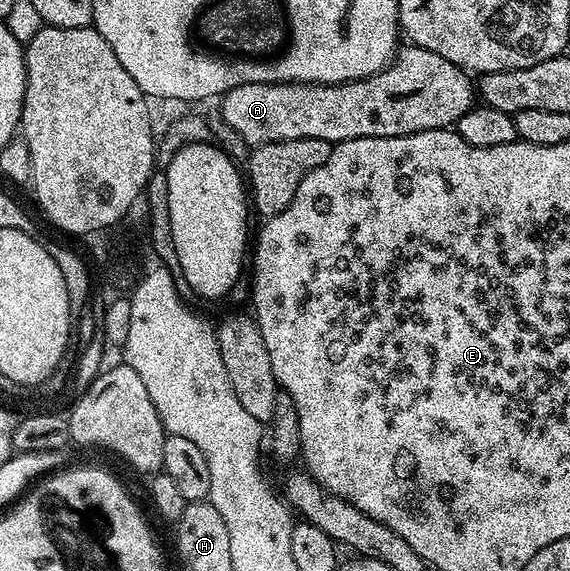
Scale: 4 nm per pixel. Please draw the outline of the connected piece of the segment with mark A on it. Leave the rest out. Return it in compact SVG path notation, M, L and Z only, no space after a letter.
M411 43L405 46L380 73L364 77L361 81L344 81L340 85L304 85L301 81L287 81L277 85L239 85L219 98L220 117L248 147L307 137L326 139L333 143L363 137L401 137L455 126L456 121L462 119L462 115L466 115L466 111L470 111L477 100L478 93L473 78L454 63L442 59L442 55L434 55L434 51L426 51L420 45Z

